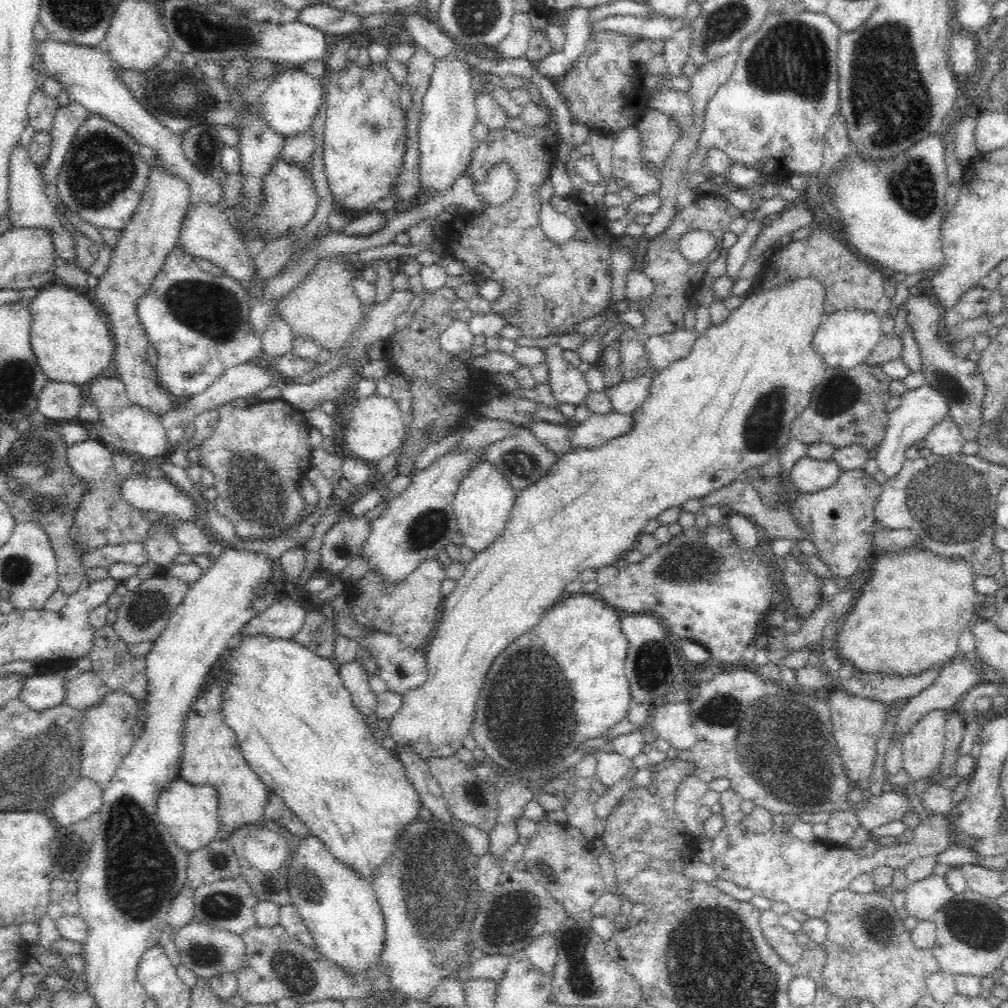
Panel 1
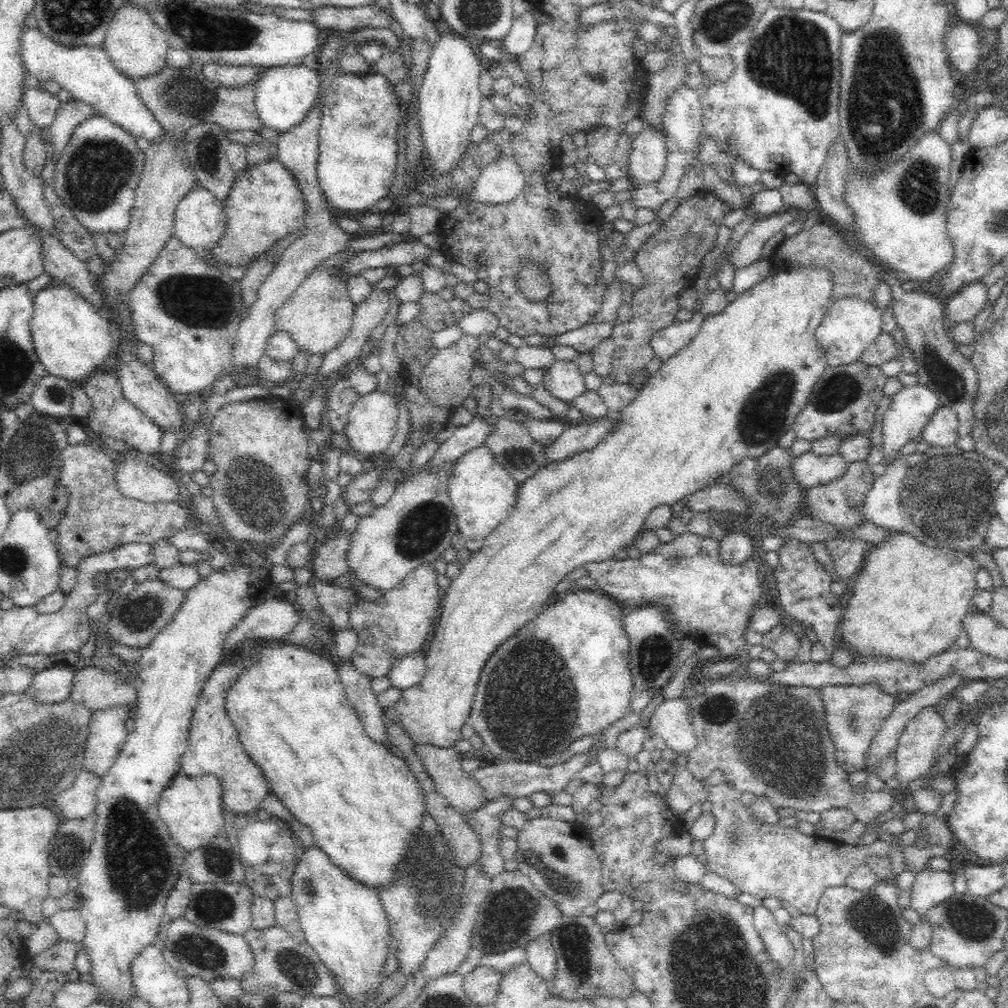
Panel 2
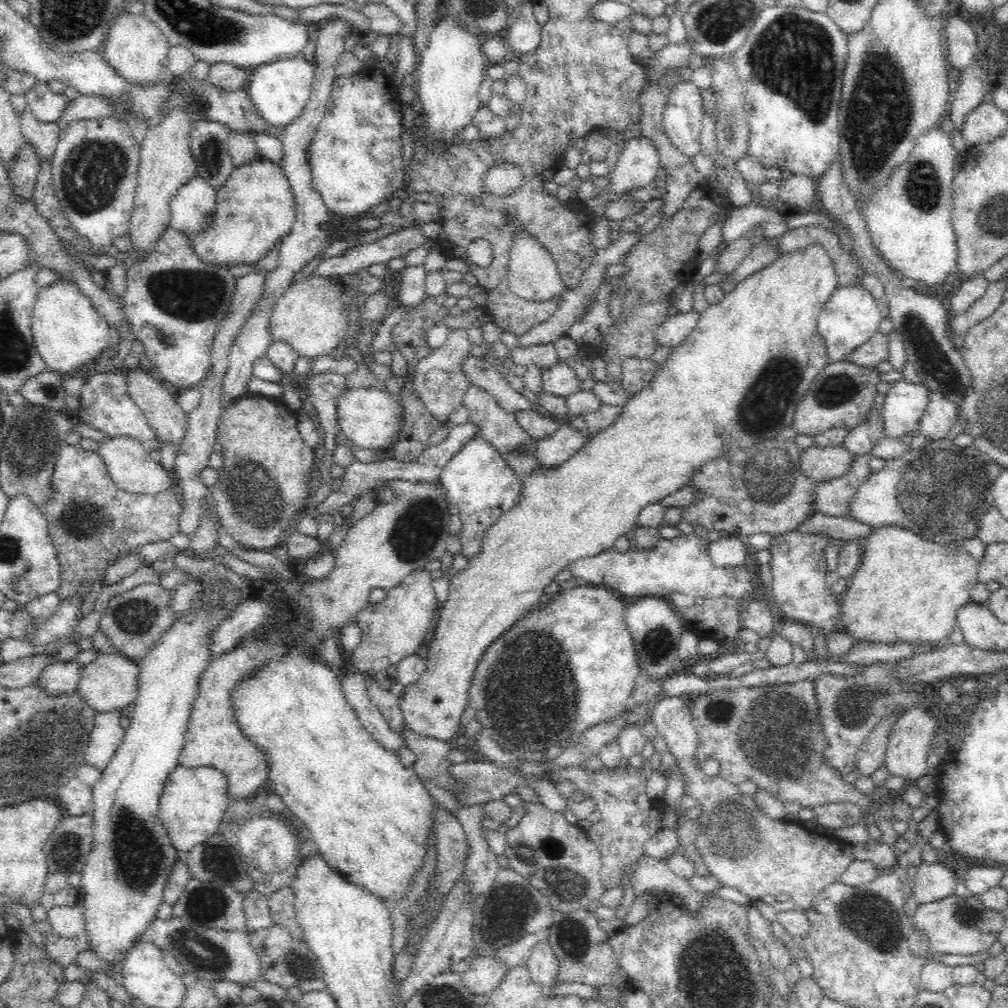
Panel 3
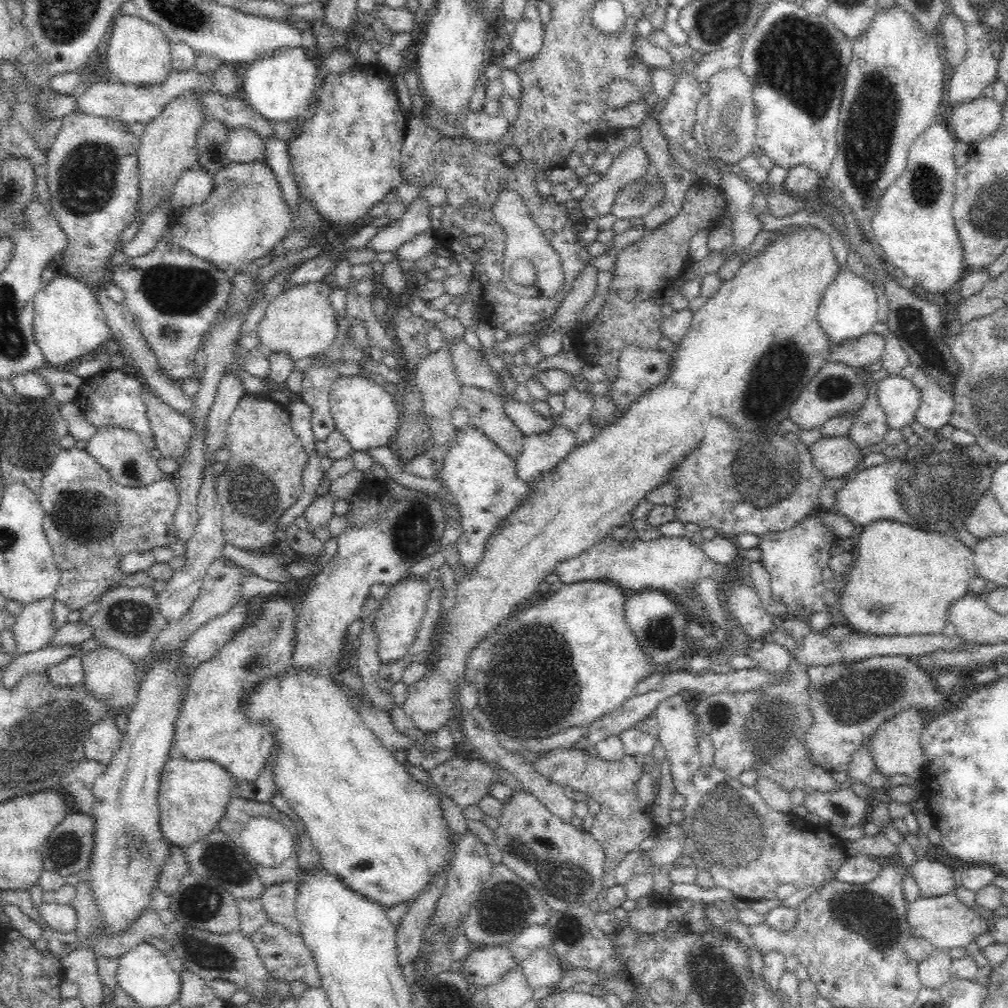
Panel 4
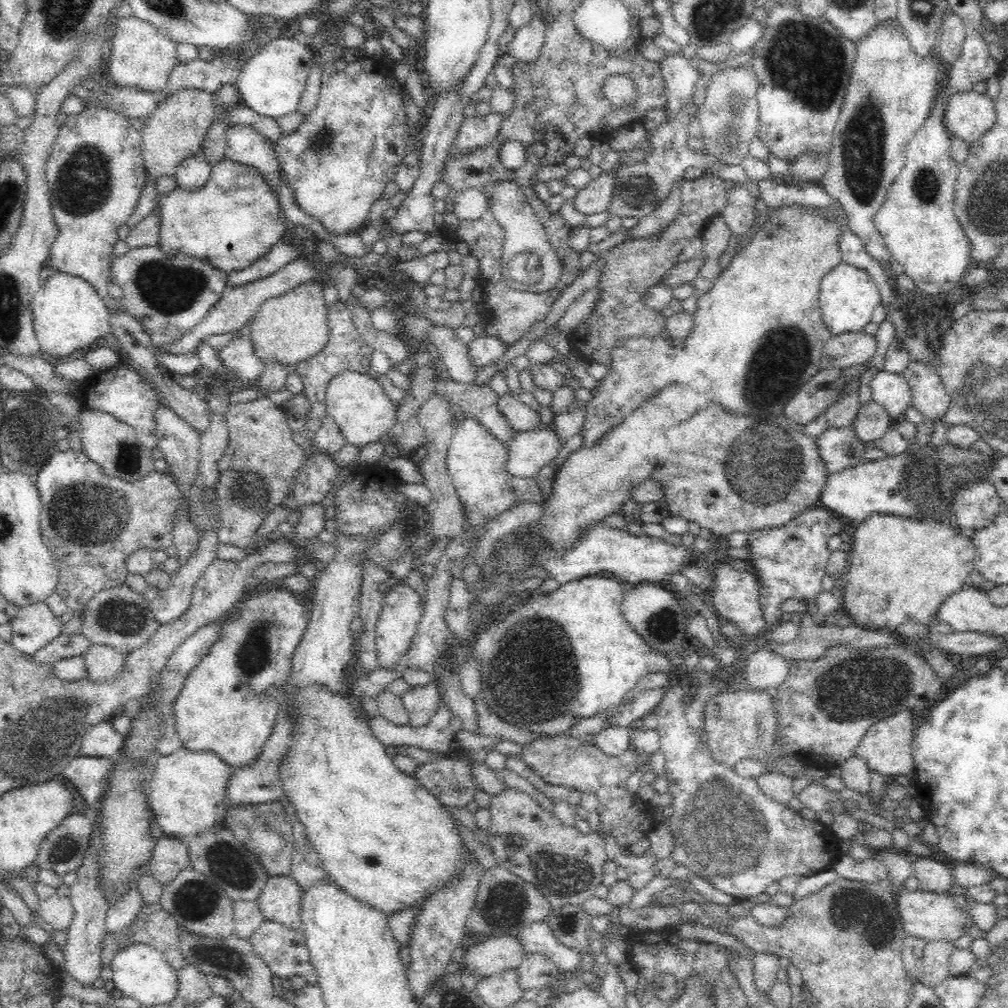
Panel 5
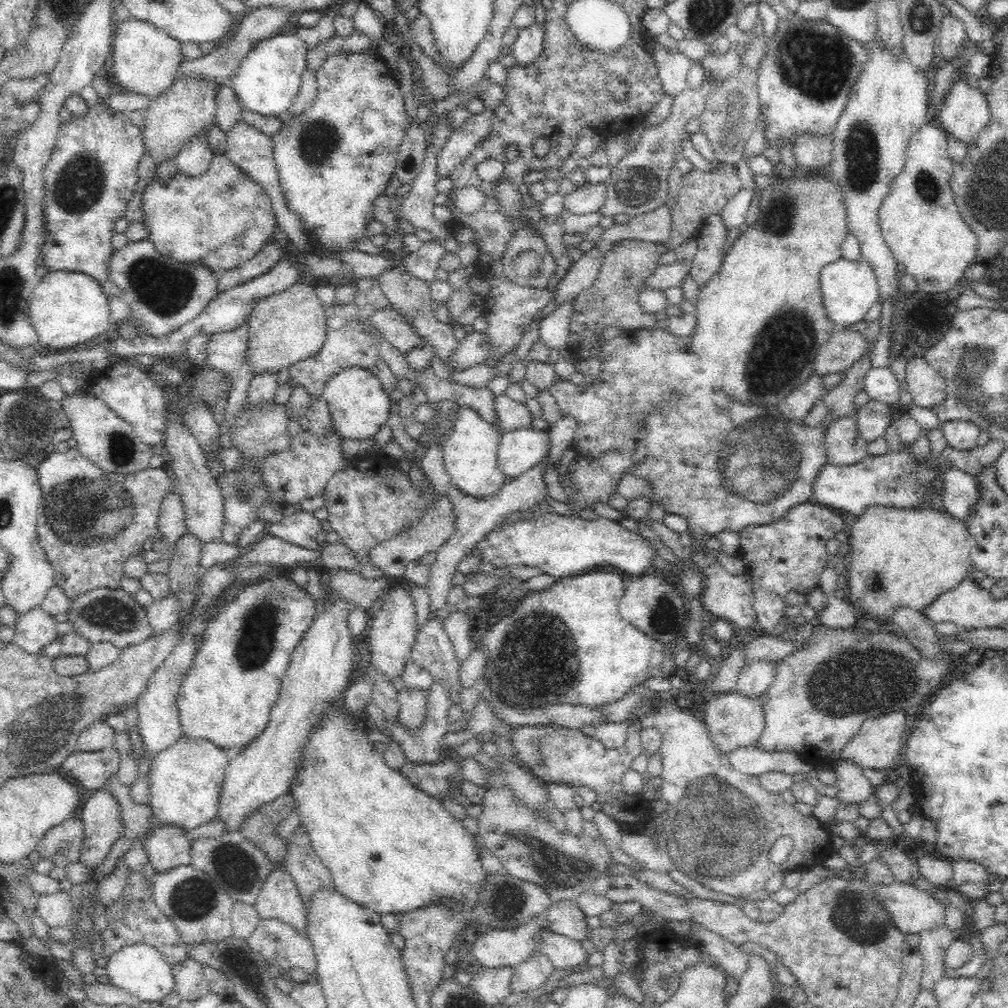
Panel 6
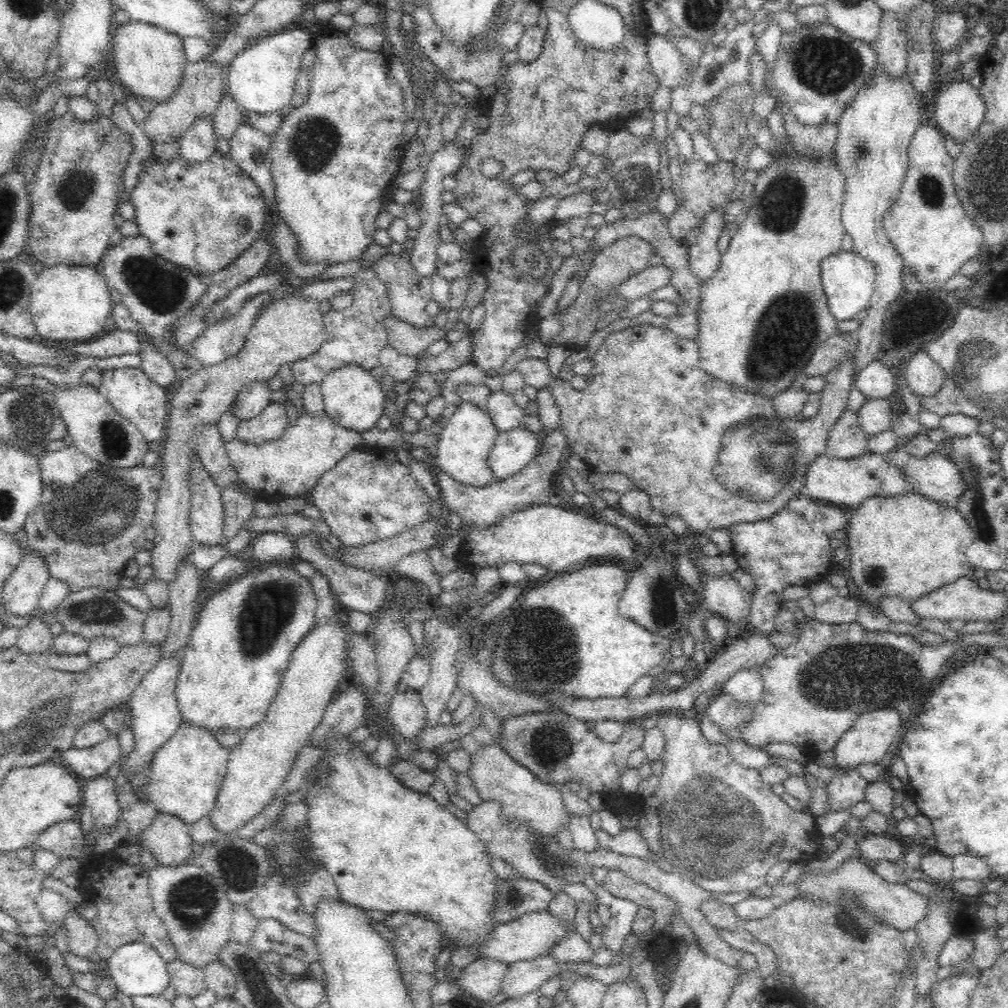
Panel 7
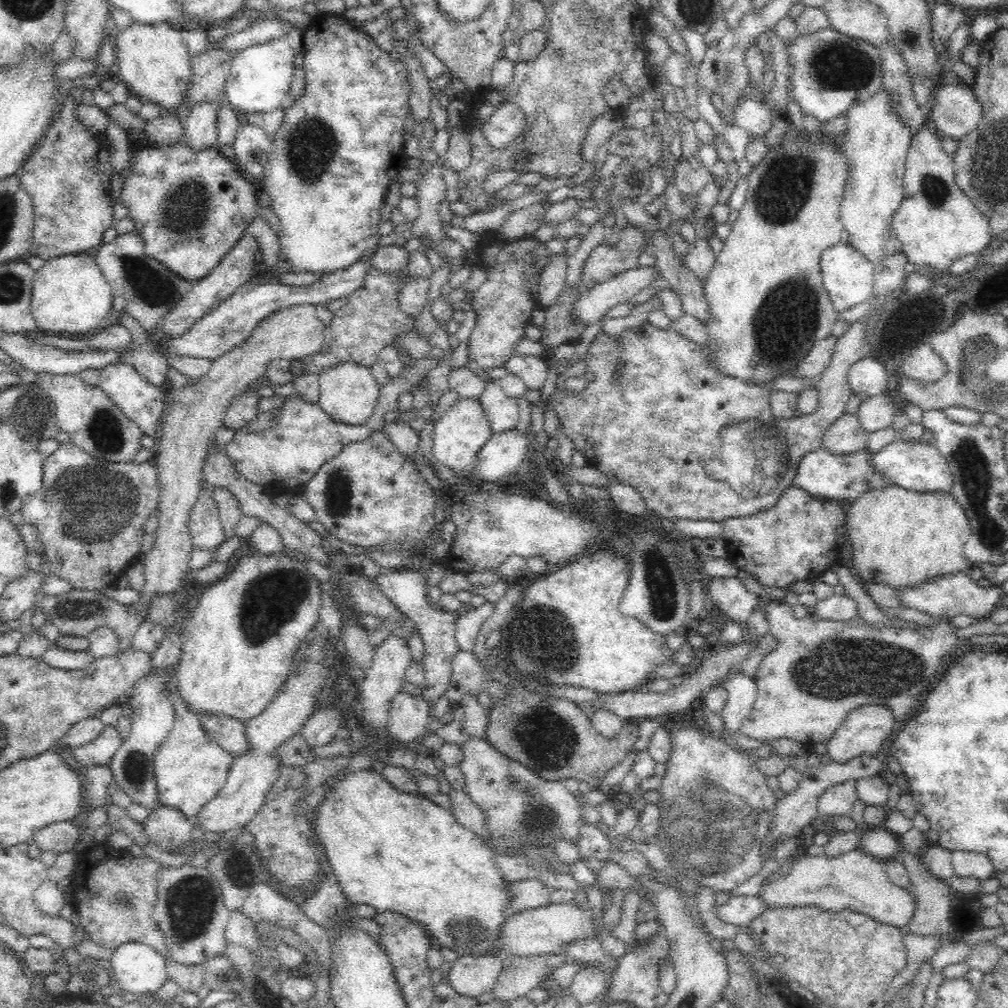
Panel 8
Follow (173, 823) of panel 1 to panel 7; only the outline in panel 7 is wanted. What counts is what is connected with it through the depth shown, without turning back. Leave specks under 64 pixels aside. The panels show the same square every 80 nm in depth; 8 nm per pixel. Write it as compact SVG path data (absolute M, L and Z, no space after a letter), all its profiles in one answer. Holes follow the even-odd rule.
M184 720L169 739L151 762L147 787L149 802L157 813L178 817L190 826L212 812L231 752L223 748L214 735L196 729Z

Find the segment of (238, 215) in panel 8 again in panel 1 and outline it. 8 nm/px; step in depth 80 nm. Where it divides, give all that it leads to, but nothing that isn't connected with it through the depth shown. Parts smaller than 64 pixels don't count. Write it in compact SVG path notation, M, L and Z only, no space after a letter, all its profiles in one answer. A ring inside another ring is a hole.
M280 161L271 168L265 180L263 197L265 204L263 213L255 222L255 226L257 230L269 232L276 238L286 235L292 228L308 224L314 218L320 204L320 197L316 194L311 171L302 168L299 164L285 161Z

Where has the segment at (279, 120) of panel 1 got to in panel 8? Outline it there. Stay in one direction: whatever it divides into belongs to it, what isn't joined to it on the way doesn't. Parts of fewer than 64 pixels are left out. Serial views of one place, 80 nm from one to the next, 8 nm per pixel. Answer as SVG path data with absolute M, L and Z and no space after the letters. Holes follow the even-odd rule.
M291 29L283 36L248 46L234 54L223 97L242 115L264 114L289 104L289 92L296 70L294 60L304 52L304 33L304 30Z

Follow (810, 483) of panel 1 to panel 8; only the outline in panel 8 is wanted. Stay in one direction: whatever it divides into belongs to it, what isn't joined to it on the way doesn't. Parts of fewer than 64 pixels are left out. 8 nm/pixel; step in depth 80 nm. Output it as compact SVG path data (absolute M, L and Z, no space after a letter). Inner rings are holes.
M844 413L823 434L823 447L835 455L847 455L867 448L868 433L860 426L857 413Z

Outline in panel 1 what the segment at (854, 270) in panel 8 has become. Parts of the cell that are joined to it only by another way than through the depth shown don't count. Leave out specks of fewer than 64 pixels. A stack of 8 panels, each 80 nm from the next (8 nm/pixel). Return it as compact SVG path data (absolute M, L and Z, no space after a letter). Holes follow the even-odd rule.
M846 309L823 316L820 326L813 334L811 345L816 355L820 355L828 369L850 370L866 363L869 354L882 337L880 317L877 317L872 311L858 311L858 309L848 311Z

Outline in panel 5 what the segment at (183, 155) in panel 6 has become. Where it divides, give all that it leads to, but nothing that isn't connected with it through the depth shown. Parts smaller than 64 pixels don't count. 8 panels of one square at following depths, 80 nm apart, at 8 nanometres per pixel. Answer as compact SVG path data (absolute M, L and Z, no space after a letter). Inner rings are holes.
M202 152L192 155L178 165L175 181L176 189L182 191L199 191L208 182L212 165L204 161Z

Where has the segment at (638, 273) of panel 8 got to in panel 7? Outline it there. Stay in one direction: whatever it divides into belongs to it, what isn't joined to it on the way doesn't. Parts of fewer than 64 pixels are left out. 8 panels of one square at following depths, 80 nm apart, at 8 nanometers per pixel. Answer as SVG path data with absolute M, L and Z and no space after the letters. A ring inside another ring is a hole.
M656 266L650 267L644 272L640 272L638 276L632 276L625 280L617 289L616 292L627 298L630 301L646 296L650 292L660 290L664 286L671 283L671 278L674 273L668 267Z

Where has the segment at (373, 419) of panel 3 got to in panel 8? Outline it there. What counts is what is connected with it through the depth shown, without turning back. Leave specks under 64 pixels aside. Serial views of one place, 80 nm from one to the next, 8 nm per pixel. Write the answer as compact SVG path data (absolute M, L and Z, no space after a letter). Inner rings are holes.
M343 362L324 370L319 376L319 405L337 423L348 426L364 426L375 413L380 398L380 387L368 367L355 362Z

